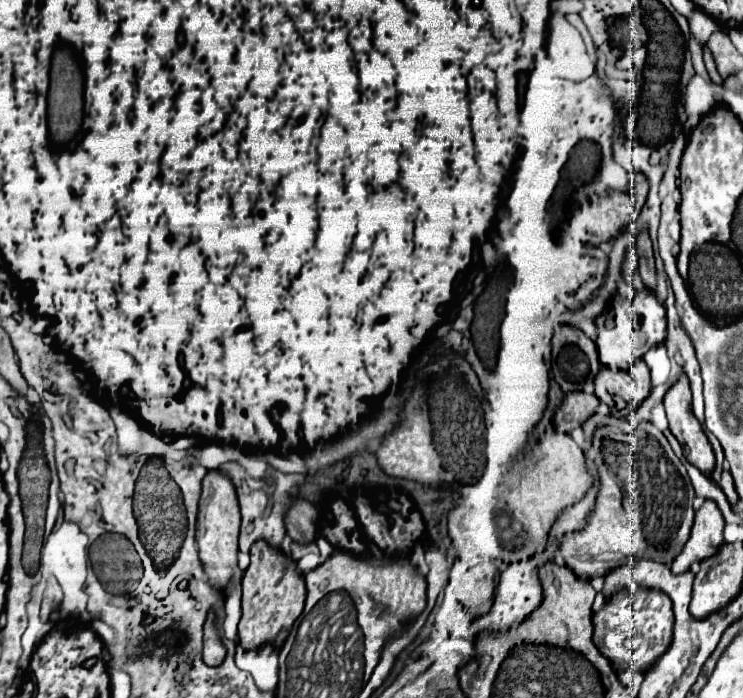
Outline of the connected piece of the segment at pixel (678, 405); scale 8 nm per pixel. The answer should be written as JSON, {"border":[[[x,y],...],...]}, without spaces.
{"border":[[[684,374],[666,392],[664,408],[670,430],[678,438],[686,460],[702,472],[710,474],[714,468],[714,452],[700,422],[692,416],[692,396],[688,378]]]}

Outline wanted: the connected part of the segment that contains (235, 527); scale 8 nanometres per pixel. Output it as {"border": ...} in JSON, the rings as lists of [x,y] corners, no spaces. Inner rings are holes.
{"border":[[[208,470],[202,480],[196,540],[200,548],[200,560],[208,572],[208,580],[212,580],[216,588],[226,590],[230,578],[238,572],[238,560],[236,560],[238,532],[240,532],[240,506],[234,482],[222,470]]]}

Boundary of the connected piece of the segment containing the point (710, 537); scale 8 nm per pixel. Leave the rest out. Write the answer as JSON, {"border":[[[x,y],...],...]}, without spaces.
{"border":[[[704,500],[702,506],[696,510],[694,526],[690,532],[688,542],[684,544],[682,552],[674,558],[670,570],[684,572],[690,568],[692,562],[700,562],[702,558],[712,556],[720,544],[724,544],[724,518],[712,500]]]}

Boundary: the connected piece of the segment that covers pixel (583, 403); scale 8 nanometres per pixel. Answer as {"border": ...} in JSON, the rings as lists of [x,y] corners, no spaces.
{"border":[[[584,390],[564,394],[562,404],[554,414],[554,424],[562,432],[570,432],[574,426],[580,426],[598,410],[598,398]]]}

